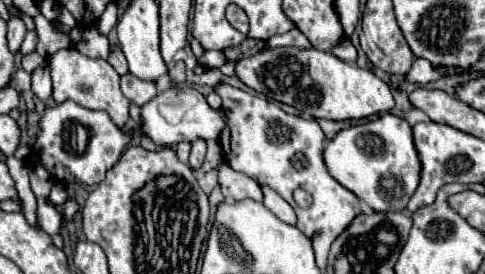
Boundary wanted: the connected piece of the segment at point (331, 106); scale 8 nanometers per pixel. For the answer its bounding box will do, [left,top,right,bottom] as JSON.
[235,47,395,119]

